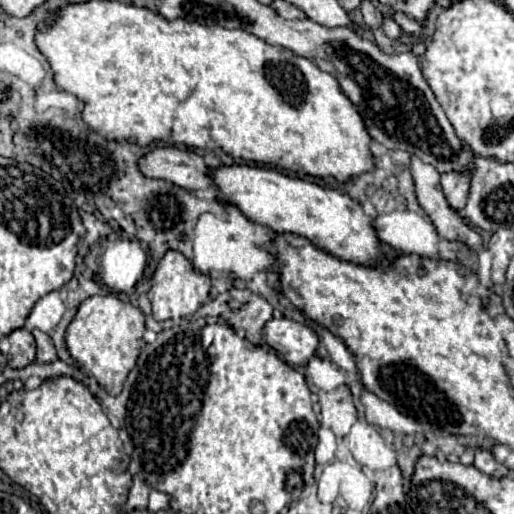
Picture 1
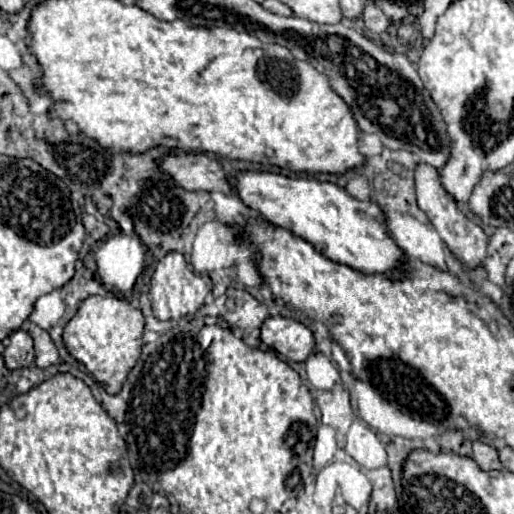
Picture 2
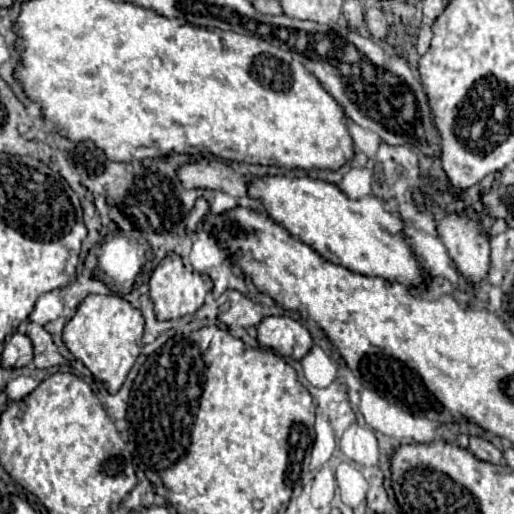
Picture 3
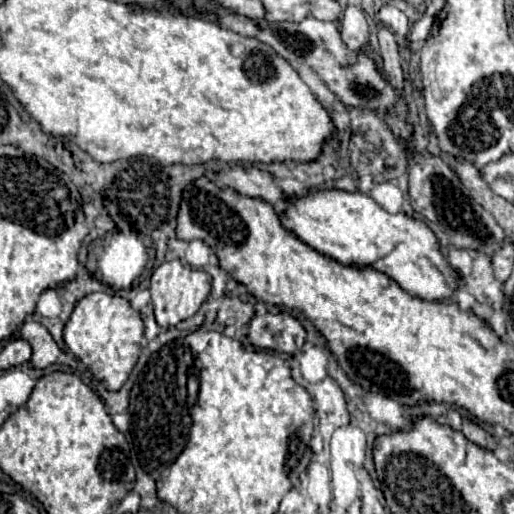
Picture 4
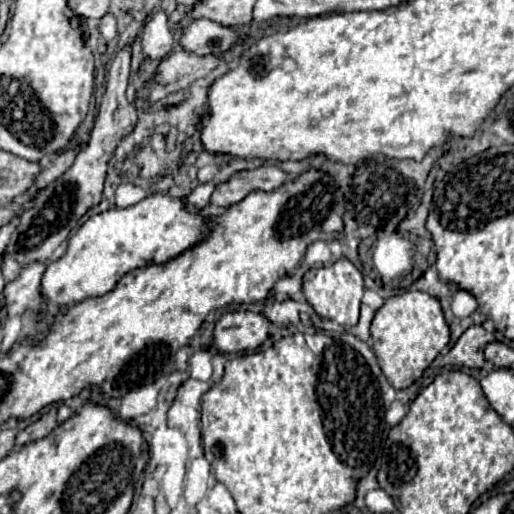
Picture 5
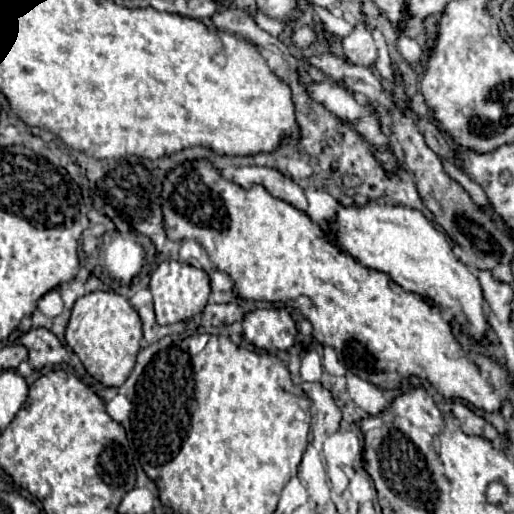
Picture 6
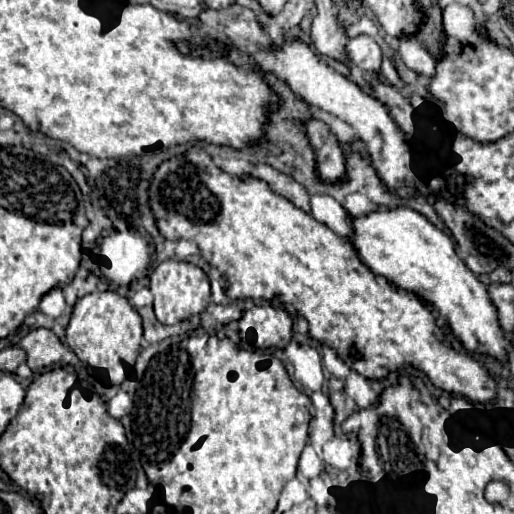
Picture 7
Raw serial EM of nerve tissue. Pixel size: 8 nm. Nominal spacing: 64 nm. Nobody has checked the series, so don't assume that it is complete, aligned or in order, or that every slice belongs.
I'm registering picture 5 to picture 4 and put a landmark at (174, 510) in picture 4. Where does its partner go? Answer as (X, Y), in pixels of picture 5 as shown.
(339, 510)

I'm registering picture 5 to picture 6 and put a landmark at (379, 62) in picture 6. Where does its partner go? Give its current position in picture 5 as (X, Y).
(134, 62)

